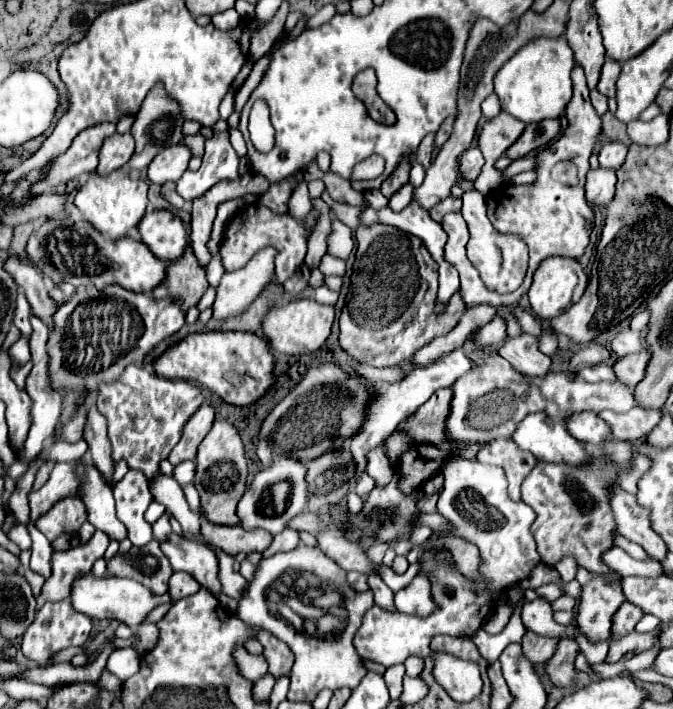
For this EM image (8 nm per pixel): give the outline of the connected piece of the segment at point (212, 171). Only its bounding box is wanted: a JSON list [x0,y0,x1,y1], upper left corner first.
[178,131,238,199]

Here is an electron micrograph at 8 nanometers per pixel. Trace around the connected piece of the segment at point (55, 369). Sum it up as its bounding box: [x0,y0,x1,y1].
[48,285,184,395]

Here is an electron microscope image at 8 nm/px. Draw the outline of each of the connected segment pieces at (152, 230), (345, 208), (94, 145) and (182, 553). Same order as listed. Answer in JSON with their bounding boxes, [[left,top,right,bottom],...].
[[138,211,190,263],[322,191,364,231],[30,125,116,195],[160,533,222,595]]

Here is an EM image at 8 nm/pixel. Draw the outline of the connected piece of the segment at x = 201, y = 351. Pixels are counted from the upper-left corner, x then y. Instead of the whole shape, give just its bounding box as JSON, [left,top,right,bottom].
[154,331,276,407]

